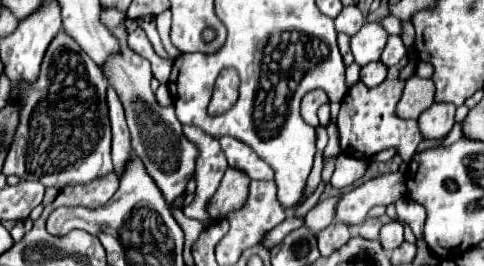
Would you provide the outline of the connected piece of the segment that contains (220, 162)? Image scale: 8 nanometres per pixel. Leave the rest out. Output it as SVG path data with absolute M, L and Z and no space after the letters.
M185 125L183 133L199 151L197 169L195 169L197 195L195 195L195 201L183 209L183 213L201 223L209 223L211 217L207 213L207 203L209 203L209 197L213 197L219 187L219 181L227 169L227 159L219 147L219 141L203 133L199 127Z

